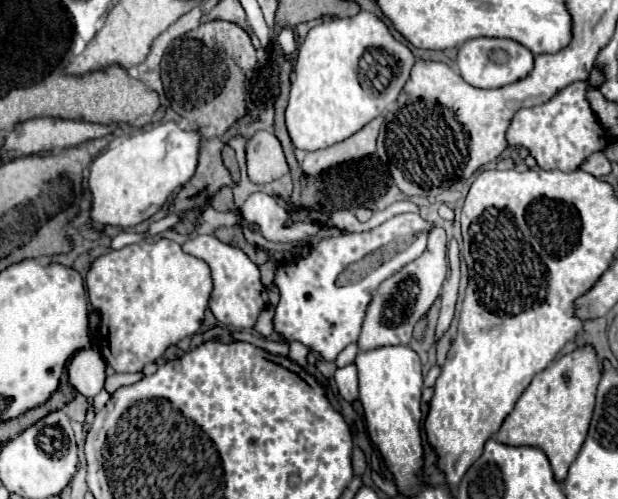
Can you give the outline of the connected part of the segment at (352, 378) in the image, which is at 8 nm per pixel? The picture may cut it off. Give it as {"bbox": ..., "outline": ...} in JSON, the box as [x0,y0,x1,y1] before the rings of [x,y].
{"bbox":[335,363,357,403],"outline":[[[353,363],[335,371],[335,383],[337,383],[339,395],[347,403],[353,403],[357,399],[357,369]]]}

